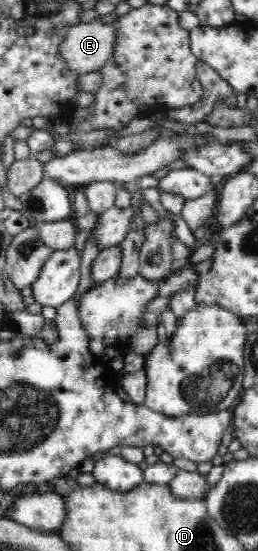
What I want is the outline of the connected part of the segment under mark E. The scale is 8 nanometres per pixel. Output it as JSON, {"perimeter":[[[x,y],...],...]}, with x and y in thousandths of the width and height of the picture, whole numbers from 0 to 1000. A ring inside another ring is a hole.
{"perimeter":[[[376,36],[279,47],[236,78],[233,98],[252,120],[310,134],[384,127],[450,85],[453,51]]]}

